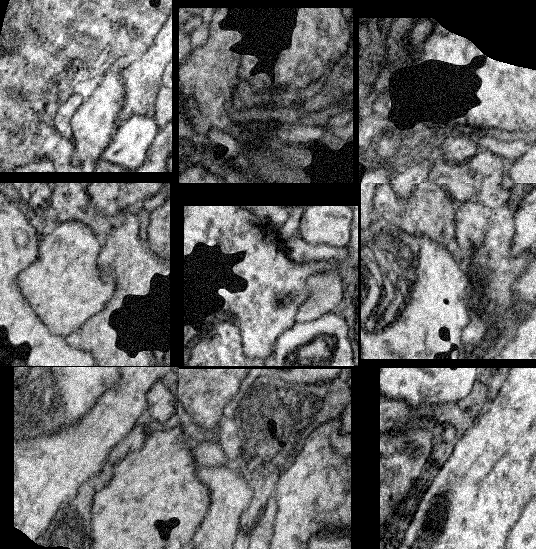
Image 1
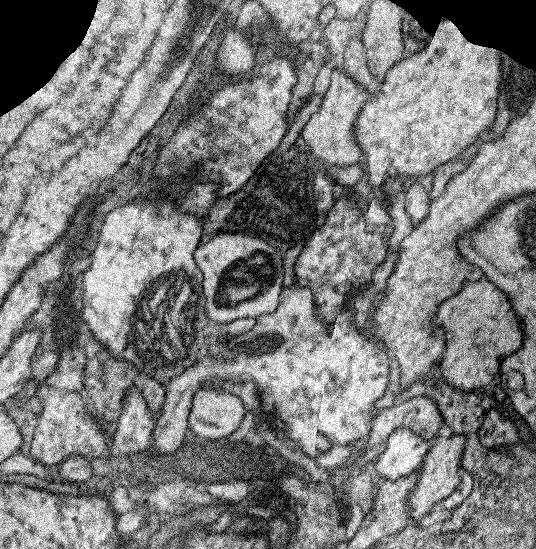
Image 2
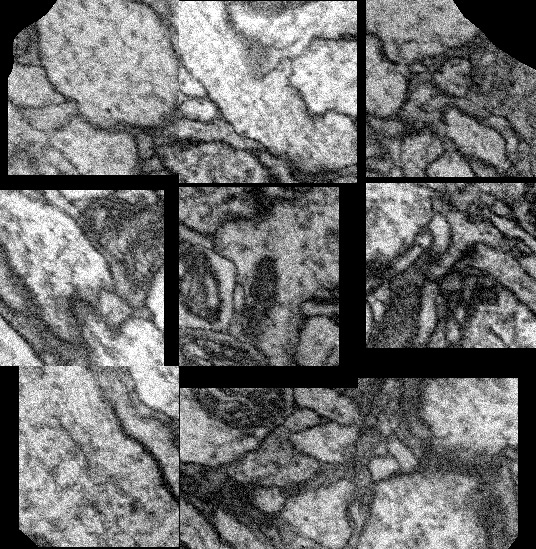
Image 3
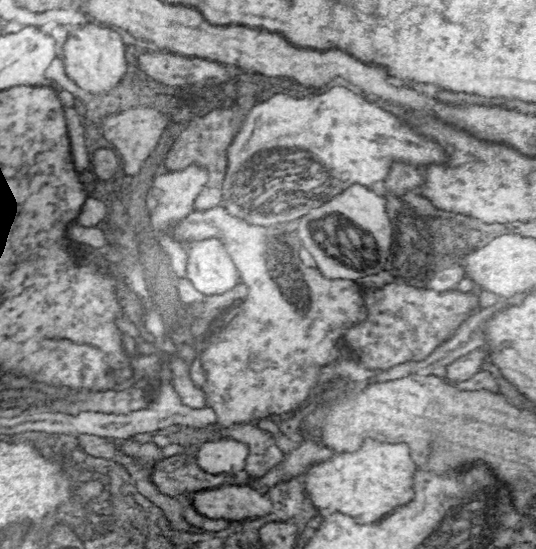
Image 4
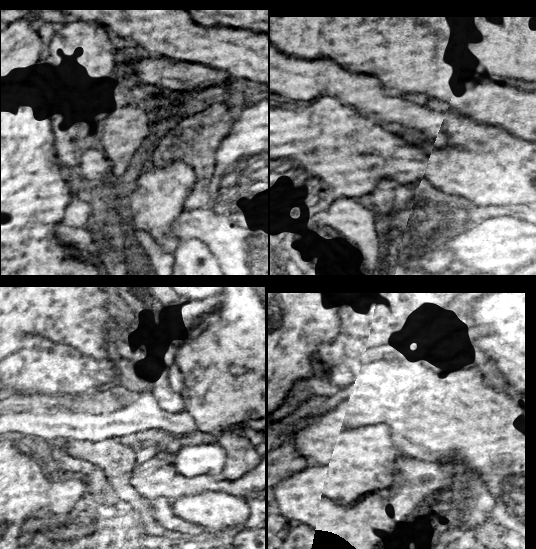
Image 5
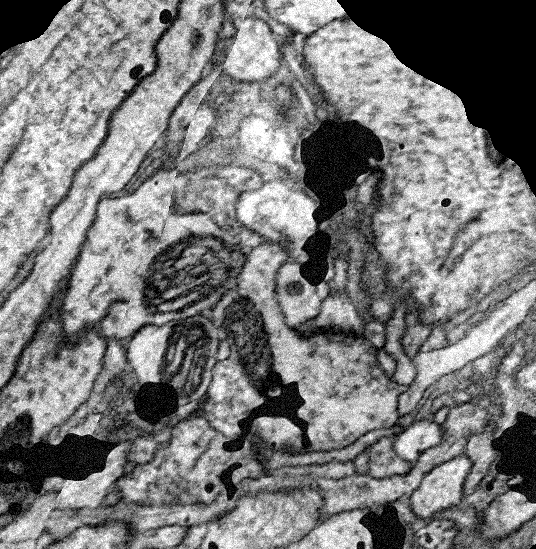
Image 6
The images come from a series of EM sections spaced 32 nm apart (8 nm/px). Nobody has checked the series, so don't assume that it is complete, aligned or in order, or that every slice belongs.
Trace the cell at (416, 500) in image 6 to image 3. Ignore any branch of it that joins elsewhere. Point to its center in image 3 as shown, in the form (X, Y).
(474, 137)

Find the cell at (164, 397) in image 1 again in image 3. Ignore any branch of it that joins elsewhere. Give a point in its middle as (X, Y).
(204, 110)

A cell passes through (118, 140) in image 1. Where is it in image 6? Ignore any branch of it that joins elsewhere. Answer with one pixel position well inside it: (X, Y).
(416, 439)

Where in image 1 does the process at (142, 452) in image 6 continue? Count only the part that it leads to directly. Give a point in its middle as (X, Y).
(228, 440)

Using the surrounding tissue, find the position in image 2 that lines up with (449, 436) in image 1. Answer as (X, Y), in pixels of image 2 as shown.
(131, 172)

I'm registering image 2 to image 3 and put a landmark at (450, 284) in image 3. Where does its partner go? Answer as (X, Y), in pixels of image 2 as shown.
(277, 503)

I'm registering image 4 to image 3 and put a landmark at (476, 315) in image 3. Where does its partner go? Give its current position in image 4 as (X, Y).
(111, 348)

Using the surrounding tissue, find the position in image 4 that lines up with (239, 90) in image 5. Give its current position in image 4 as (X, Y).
(253, 88)

